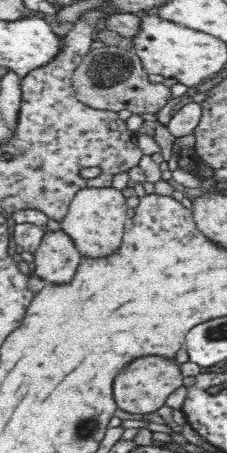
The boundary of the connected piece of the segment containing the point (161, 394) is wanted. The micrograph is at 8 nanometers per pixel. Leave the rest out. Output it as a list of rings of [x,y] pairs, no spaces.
[[[139,357],[131,361],[113,383],[113,395],[119,409],[130,414],[147,414],[157,411],[165,405],[165,399],[179,389],[183,383],[180,364],[175,359],[165,357]]]

